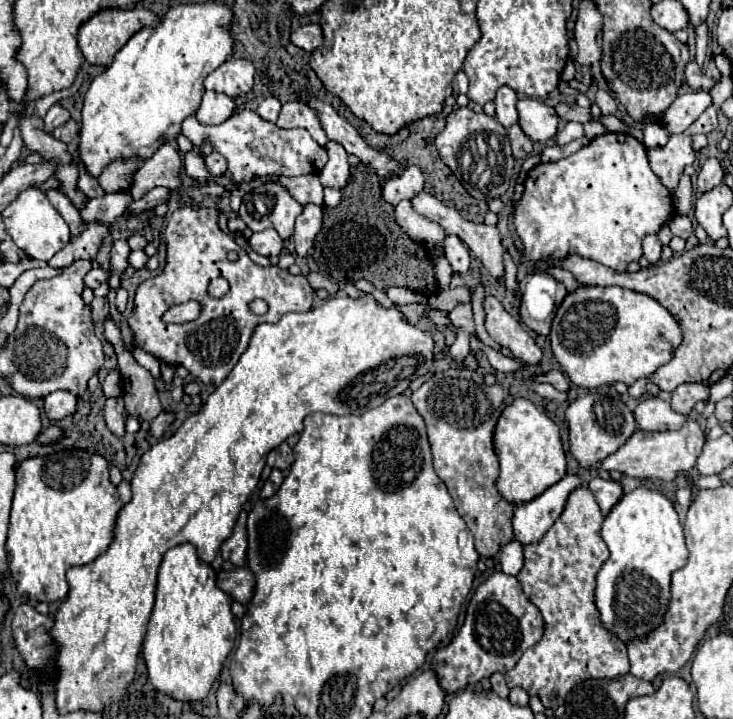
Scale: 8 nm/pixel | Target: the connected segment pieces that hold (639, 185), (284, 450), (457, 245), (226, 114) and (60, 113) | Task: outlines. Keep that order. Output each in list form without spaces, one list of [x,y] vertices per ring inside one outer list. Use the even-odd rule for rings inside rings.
[[[605,133],[565,159],[533,167],[527,173],[523,197],[515,207],[513,225],[527,259],[533,263],[539,263],[539,259],[563,259],[563,255],[583,255],[583,259],[595,259],[613,271],[627,271],[629,263],[641,259],[643,237],[657,233],[669,215],[667,189],[651,171],[645,145],[629,133]]]
[[[281,443],[277,449],[273,449],[267,457],[267,465],[271,469],[279,469],[279,471],[287,471],[293,465],[295,457],[293,457],[293,449],[287,443]]]
[[[447,237],[445,239],[445,257],[447,261],[451,263],[453,271],[455,273],[469,273],[471,271],[471,255],[469,255],[469,249],[465,243],[461,243],[459,237]]]
[[[205,91],[201,107],[197,109],[197,119],[199,123],[207,123],[207,125],[217,125],[223,123],[225,119],[229,119],[235,111],[235,101],[229,95],[217,93],[217,91]]]
[[[53,105],[53,107],[47,111],[45,119],[43,119],[43,129],[45,129],[47,133],[51,133],[55,127],[63,125],[67,119],[69,119],[69,111],[63,109],[61,105]]]

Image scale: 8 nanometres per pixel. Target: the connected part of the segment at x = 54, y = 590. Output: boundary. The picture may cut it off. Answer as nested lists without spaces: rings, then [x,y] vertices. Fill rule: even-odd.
[[[67,451],[49,457],[25,459],[17,467],[15,475],[17,483],[5,549],[17,591],[23,597],[29,597],[31,603],[63,601],[69,591],[65,573],[75,565],[91,563],[113,543],[115,519],[123,503],[119,501],[117,489],[109,481],[109,465],[101,455],[95,455],[91,451]]]

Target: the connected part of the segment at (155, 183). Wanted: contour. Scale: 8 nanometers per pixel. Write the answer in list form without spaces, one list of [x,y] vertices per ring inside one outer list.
[[[163,143],[155,151],[155,155],[145,161],[143,169],[135,173],[131,195],[133,199],[141,199],[155,187],[167,187],[171,191],[177,191],[181,187],[181,173],[183,161],[179,151],[173,145]]]

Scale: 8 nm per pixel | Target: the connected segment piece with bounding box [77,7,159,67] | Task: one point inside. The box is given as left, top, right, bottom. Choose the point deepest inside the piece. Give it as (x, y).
(100, 37)

